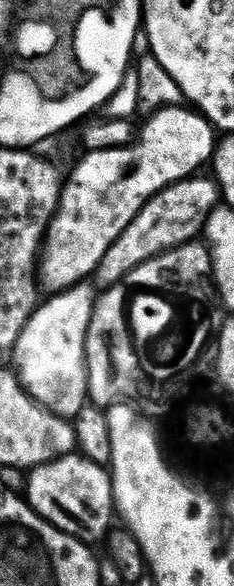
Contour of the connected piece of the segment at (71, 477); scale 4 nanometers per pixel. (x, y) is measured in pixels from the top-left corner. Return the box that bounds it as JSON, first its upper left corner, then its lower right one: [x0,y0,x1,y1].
[25,455,116,547]

